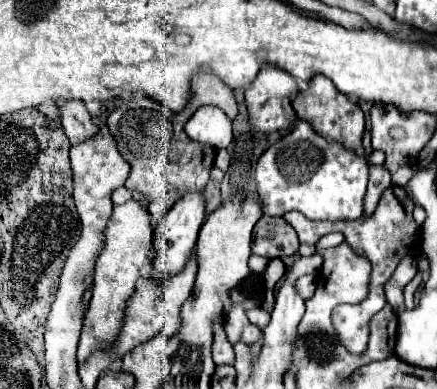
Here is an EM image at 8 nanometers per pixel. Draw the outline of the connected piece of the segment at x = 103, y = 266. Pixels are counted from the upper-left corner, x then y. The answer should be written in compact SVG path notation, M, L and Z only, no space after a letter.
M129 201L113 209L113 215L105 229L105 247L97 259L95 275L93 275L93 295L89 301L89 309L83 319L83 331L77 349L77 365L95 353L97 349L105 349L105 345L113 343L117 337L117 329L121 329L121 317L125 317L125 301L133 295L135 281L141 277L143 267L151 265L151 247L153 247L153 229L151 229L149 211L145 211L137 201Z

